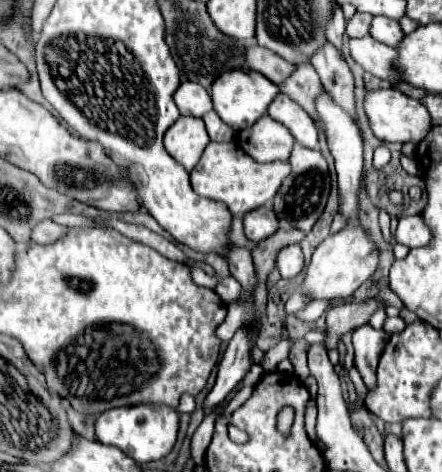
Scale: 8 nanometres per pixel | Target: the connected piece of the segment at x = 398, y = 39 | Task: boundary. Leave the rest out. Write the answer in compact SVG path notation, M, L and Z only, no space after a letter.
M374 19L370 33L376 41L386 43L390 47L398 47L398 43L402 43L404 39L404 31L400 23L394 19Z

